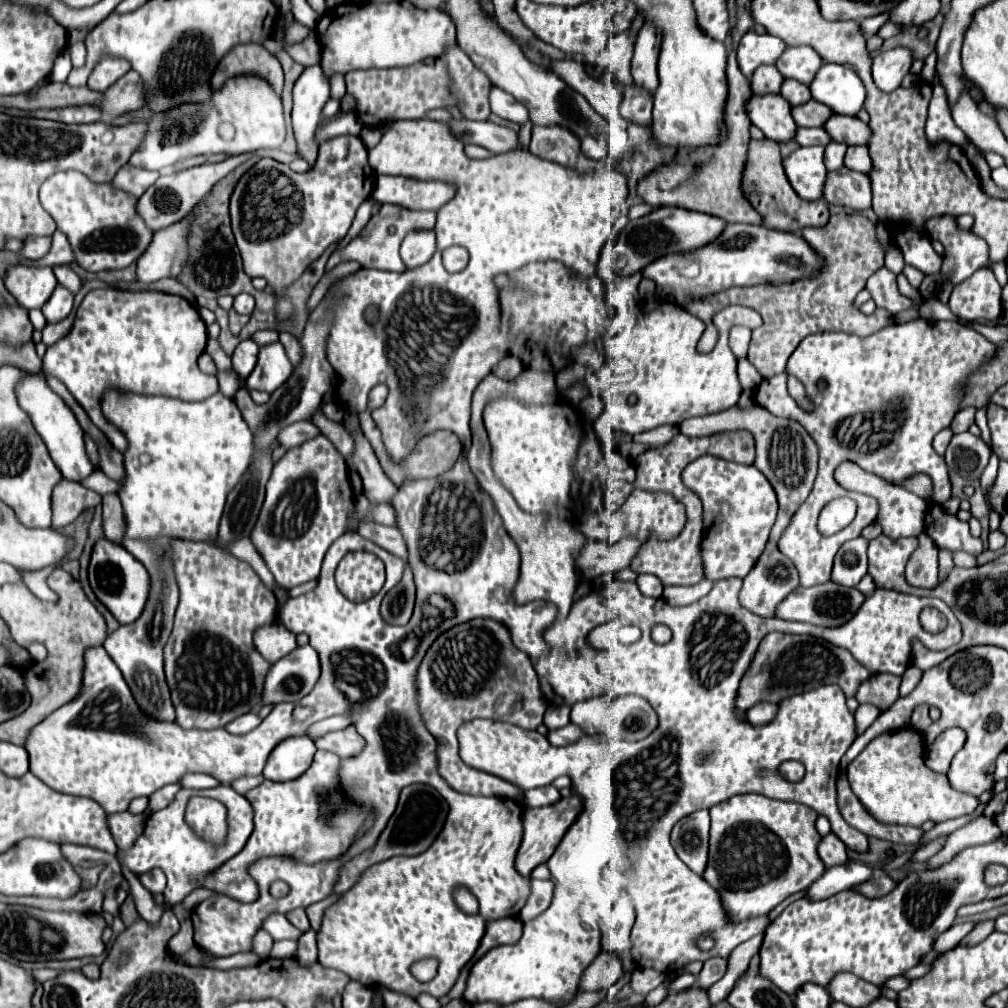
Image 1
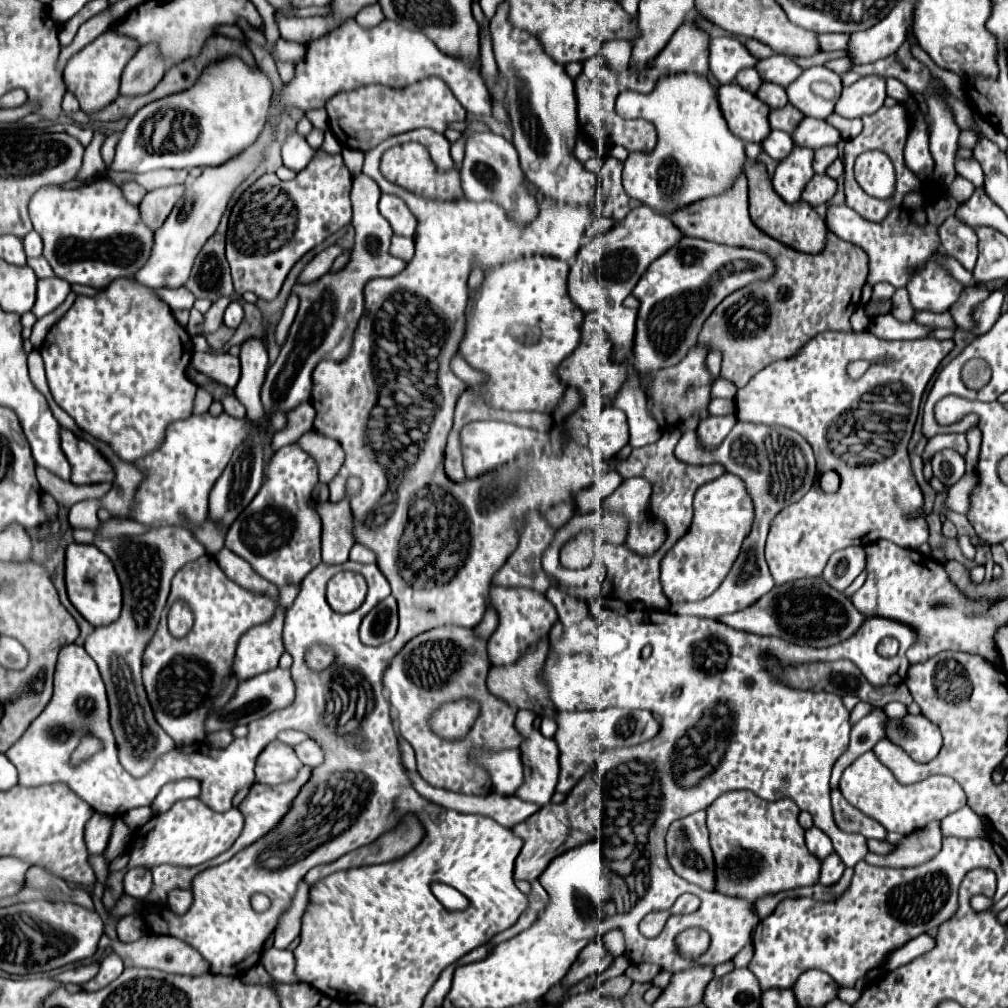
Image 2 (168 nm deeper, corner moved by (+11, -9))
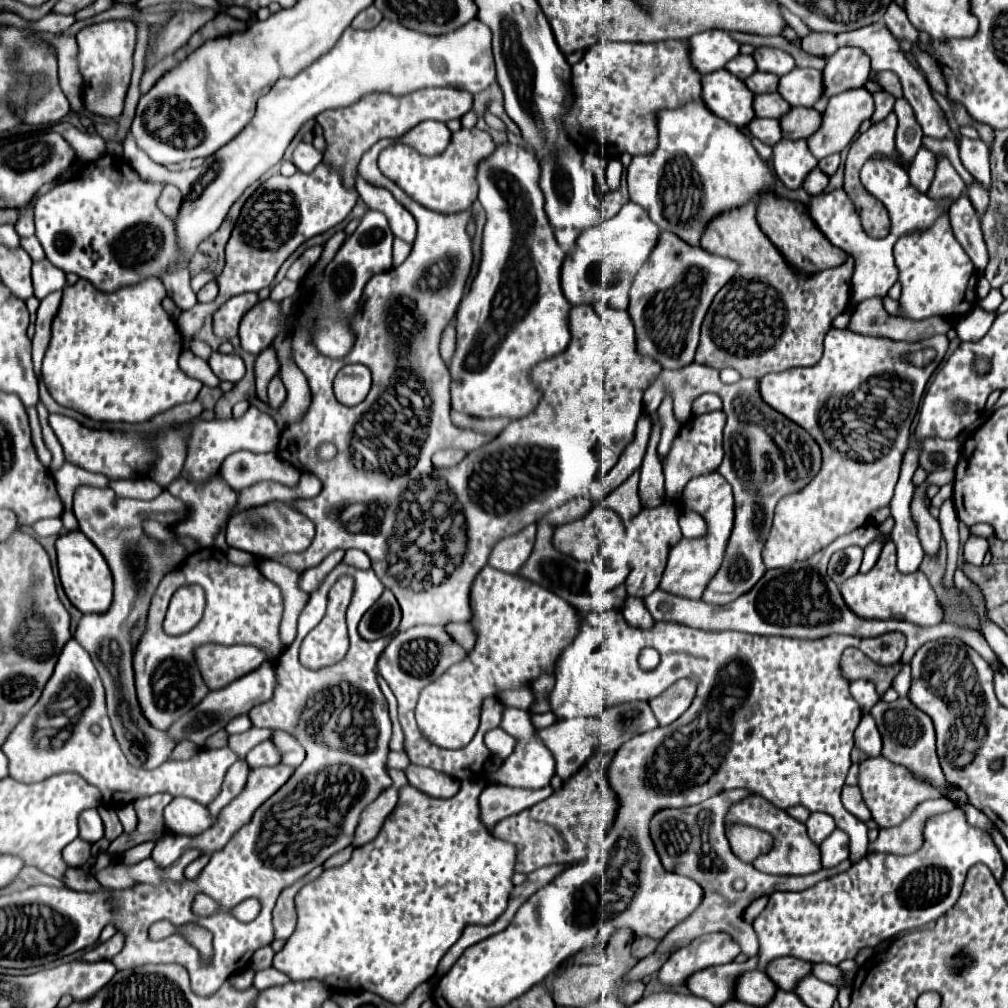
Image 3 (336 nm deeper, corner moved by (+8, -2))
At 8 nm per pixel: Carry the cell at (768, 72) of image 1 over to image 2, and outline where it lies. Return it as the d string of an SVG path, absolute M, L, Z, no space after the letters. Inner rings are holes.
M749 67L749 69L741 69L741 73L737 73L735 83L739 83L743 89L755 93L763 81L761 81L759 73L757 73L753 67Z

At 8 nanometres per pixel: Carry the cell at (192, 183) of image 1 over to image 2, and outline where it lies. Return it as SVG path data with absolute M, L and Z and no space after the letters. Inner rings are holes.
M175 185L175 187L163 187L163 189L155 189L155 191L149 191L141 205L139 205L139 211L141 211L141 219L155 231L163 225L163 221L169 217L173 205L177 203L177 199L181 197L183 193L183 185Z

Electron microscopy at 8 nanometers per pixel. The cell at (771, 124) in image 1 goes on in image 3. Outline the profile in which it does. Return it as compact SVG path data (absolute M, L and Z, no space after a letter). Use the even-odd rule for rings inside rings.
M716 70L702 78L702 98L716 116L724 118L726 122L730 122L738 128L746 128L756 118L756 114L752 110L752 102L754 102L752 90L748 90L748 86L744 86L744 82L740 78L736 78L734 74L730 74L728 70Z

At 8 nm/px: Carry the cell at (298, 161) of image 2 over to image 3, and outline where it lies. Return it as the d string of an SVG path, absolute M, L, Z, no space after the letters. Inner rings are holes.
M300 142L292 154L292 162L300 172L312 172L324 158L322 150L316 150L312 144L308 142Z

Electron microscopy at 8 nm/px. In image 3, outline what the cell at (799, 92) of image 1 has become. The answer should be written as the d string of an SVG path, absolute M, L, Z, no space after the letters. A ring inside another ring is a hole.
M754 72L750 78L746 78L746 86L754 92L754 94L766 94L766 92L778 92L778 76L776 74L768 74L768 72Z

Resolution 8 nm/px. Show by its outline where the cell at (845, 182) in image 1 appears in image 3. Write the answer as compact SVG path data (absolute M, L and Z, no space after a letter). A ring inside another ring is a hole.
M814 168L808 176L806 176L806 180L804 180L804 190L806 192L810 192L810 194L822 194L824 190L826 190L826 186L828 186L828 176L824 176L824 172L822 170L818 170L818 168Z

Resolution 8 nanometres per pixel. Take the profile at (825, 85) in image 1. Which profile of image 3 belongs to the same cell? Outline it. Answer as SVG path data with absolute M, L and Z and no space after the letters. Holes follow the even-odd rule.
M794 68L780 78L778 92L790 106L812 108L824 96L822 72L816 68Z

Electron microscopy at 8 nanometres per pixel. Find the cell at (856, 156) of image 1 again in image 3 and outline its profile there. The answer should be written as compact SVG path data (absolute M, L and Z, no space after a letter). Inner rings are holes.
M832 154L832 156L822 158L822 160L818 162L818 168L820 168L824 174L828 174L828 176L832 176L832 174L838 170L838 166L840 166L840 154Z

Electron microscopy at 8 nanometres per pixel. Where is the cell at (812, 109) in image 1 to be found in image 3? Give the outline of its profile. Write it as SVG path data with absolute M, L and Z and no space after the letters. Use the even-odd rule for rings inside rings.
M760 94L754 98L754 112L758 118L782 118L790 110L780 94Z

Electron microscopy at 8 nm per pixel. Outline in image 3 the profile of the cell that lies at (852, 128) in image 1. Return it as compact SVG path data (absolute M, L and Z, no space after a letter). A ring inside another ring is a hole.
M792 108L788 114L780 118L782 136L788 140L810 138L822 122L822 114L814 108Z

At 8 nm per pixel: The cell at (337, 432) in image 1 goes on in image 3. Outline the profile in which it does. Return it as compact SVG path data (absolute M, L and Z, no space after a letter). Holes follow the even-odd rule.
M270 346L256 358L256 396L258 396L258 400L268 402L266 386L276 372L280 372L280 362L278 362L276 350Z

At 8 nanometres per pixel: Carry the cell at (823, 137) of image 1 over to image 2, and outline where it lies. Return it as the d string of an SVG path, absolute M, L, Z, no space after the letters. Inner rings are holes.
M771 131L771 133L765 137L765 141L761 143L761 147L763 147L763 151L765 151L769 157L781 161L783 157L787 157L787 155L791 153L791 149L793 149L795 145L793 145L789 133Z

